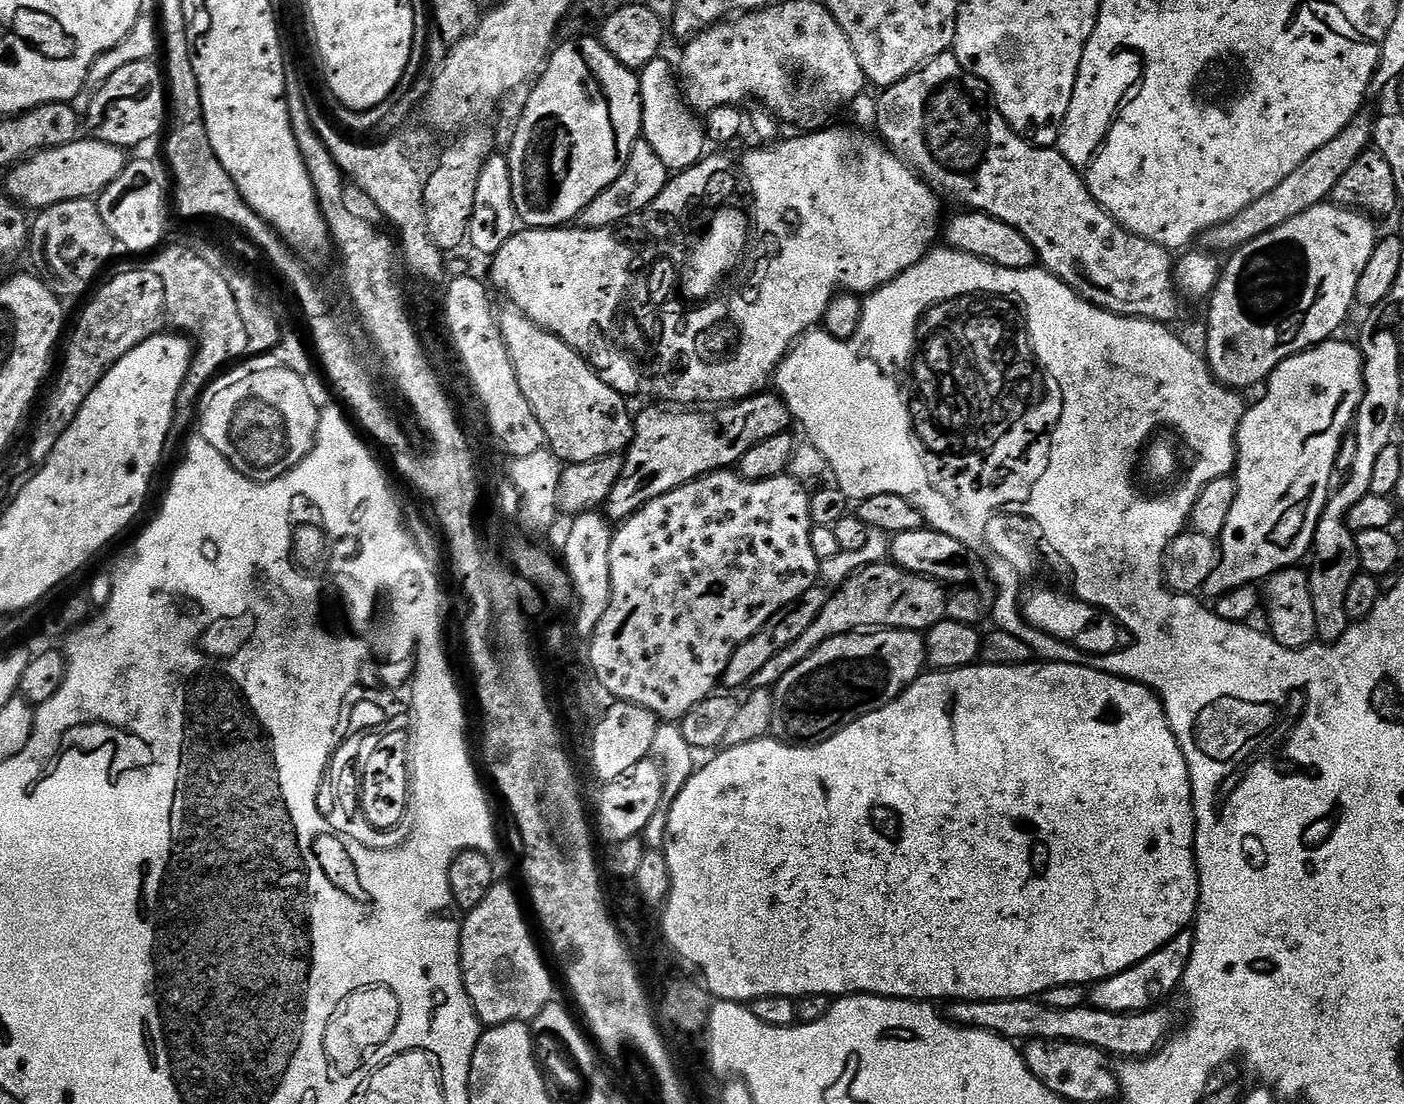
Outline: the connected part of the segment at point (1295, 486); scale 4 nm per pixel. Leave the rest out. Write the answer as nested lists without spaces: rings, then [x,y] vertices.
[[[1333,338],[1317,344],[1314,348],[1307,348],[1304,352],[1299,352],[1296,356],[1286,358],[1272,371],[1272,375],[1266,381],[1268,389],[1264,392],[1264,397],[1256,405],[1249,407],[1245,411],[1244,417],[1240,420],[1240,428],[1236,431],[1236,467],[1234,475],[1236,478],[1236,497],[1234,506],[1230,506],[1230,515],[1226,518],[1226,526],[1218,538],[1218,559],[1216,569],[1206,578],[1202,592],[1209,598],[1215,598],[1226,594],[1230,590],[1238,590],[1247,584],[1263,582],[1268,577],[1273,576],[1279,568],[1291,568],[1301,563],[1300,559],[1309,555],[1312,539],[1316,533],[1316,527],[1320,521],[1320,515],[1324,513],[1324,507],[1328,505],[1330,487],[1328,483],[1332,480],[1332,474],[1337,471],[1335,460],[1338,458],[1342,441],[1346,438],[1349,430],[1353,427],[1356,419],[1356,411],[1362,402],[1364,393],[1364,362],[1360,355],[1359,347],[1355,343],[1343,344],[1340,338]]]

